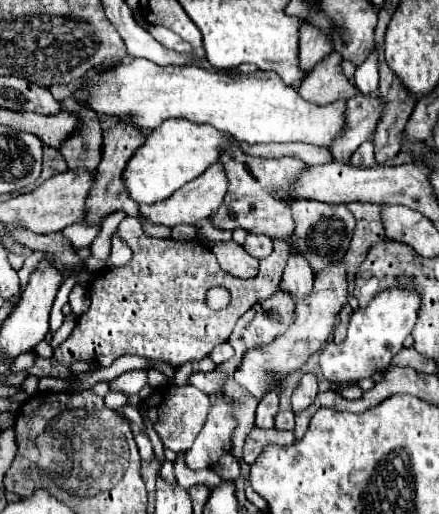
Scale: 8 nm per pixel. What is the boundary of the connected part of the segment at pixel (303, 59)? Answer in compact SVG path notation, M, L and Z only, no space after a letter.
M302 22L302 28L300 28L300 68L310 72L330 52L332 52L330 42L326 42L326 36L322 34L322 30L316 30L316 26Z

